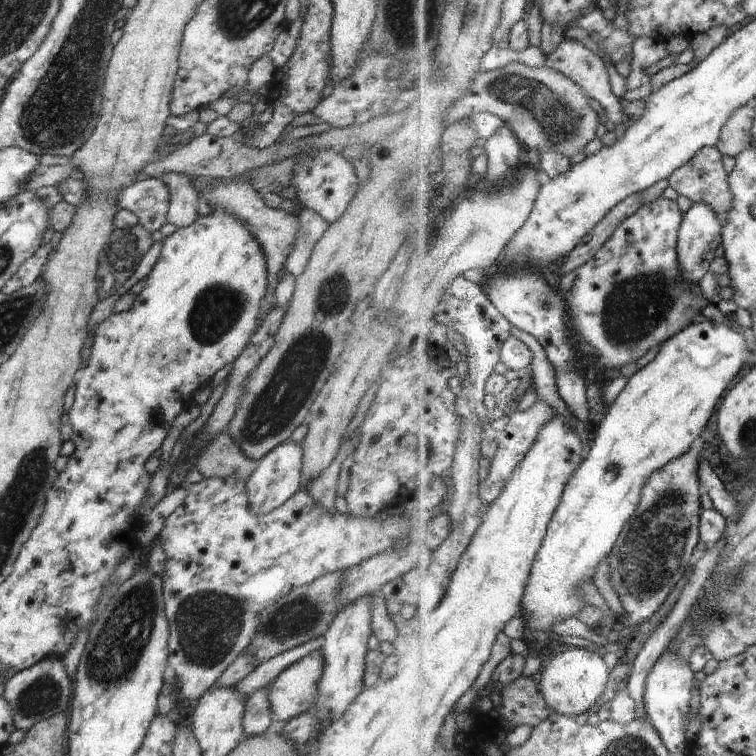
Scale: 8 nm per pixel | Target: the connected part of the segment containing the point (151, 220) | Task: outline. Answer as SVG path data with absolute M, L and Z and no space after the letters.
M157 178L139 180L126 186L116 200L118 208L132 212L150 234L167 223L170 192Z

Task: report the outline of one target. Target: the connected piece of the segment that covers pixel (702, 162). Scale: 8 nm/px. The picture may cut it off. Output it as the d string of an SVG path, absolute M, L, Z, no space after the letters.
M717 145L708 146L692 162L688 162L670 176L671 186L679 195L689 197L695 204L712 206L725 223L734 208L734 194L730 190L730 174L724 166L724 156Z

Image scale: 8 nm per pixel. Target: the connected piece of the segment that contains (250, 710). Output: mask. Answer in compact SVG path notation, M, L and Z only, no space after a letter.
M258 688L248 700L245 701L245 714L243 717L244 739L256 738L260 734L266 734L269 726L272 724L270 716L270 700L268 700L268 688Z

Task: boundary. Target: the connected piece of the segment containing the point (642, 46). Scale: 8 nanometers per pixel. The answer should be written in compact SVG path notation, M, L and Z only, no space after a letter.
M648 37L635 40L633 48L633 64L630 75L625 80L626 91L641 87L645 80L645 69L666 58L666 46Z

